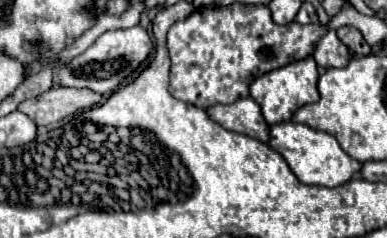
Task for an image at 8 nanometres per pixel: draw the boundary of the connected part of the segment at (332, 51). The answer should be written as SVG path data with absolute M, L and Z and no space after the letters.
M329 30L315 46L313 58L323 68L343 68L351 60L349 48L337 38L333 30Z

